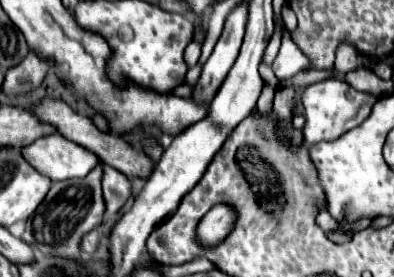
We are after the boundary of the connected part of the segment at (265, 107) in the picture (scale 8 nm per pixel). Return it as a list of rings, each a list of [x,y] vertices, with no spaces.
[[[265,82],[264,88],[257,101],[258,110],[260,110],[260,112],[268,112],[268,110],[271,110],[273,99],[274,99],[274,88]]]

